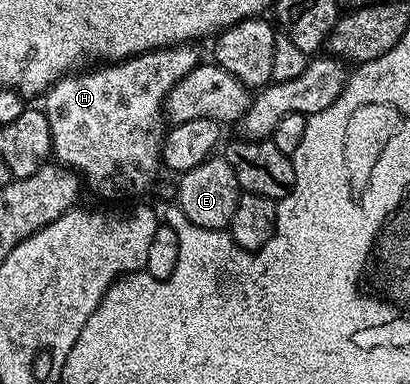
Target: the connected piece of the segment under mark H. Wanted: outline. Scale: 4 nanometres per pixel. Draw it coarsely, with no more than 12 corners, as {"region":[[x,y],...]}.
{"region":[[166,46],[67,74],[43,95],[52,157],[101,198],[162,169]]}

